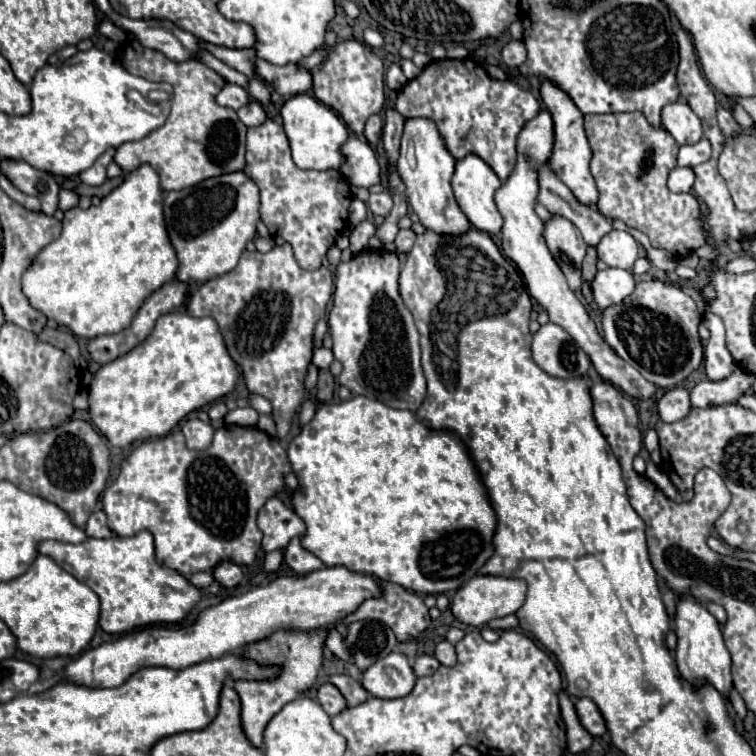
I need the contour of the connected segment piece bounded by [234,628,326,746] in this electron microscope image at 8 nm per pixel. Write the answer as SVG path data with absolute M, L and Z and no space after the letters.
M320 628L318 634L308 632L276 632L270 638L246 646L242 652L244 656L260 662L260 664L280 664L282 672L274 680L236 680L234 688L240 694L242 700L242 724L244 732L250 738L254 746L262 746L262 734L266 724L274 714L282 710L284 704L292 702L298 694L308 690L324 660L324 640L326 640L326 628Z

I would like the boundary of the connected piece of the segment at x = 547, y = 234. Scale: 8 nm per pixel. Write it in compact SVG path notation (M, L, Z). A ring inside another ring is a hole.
M552 214L550 220L544 222L544 240L554 260L558 262L560 270L564 272L570 288L580 290L580 284L582 284L580 266L586 254L586 244L578 228L574 228L574 224L570 224L570 220L566 220L564 216Z

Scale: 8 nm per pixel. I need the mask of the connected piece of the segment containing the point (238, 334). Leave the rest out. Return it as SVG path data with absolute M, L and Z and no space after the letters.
M282 244L282 246L274 246L266 254L244 250L234 270L222 276L210 278L208 282L196 286L186 304L188 314L210 316L218 322L230 356L242 368L248 390L272 402L278 438L286 438L292 416L302 404L302 398L306 392L304 378L308 372L308 364L312 362L312 350L314 350L312 332L314 332L316 322L326 316L326 304L332 298L332 292L334 292L334 282L332 282L332 274L328 268L320 266L316 270L304 270L296 262L290 244Z

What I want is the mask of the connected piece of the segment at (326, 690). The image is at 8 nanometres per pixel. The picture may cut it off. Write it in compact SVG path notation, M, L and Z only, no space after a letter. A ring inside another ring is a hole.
M326 682L326 684L322 684L322 686L318 688L318 702L320 702L320 706L326 710L328 716L336 716L338 712L342 712L342 710L346 708L344 696L342 696L340 690L338 690L334 684L330 684L330 682Z

